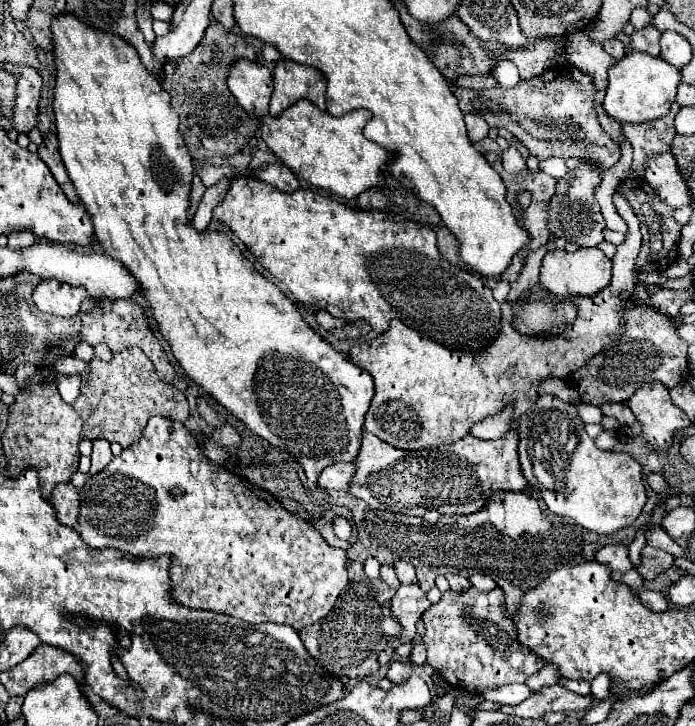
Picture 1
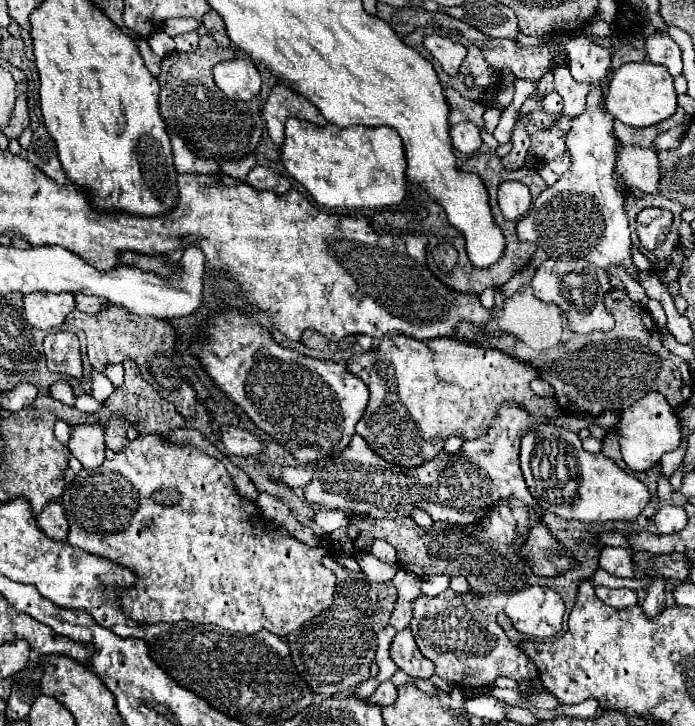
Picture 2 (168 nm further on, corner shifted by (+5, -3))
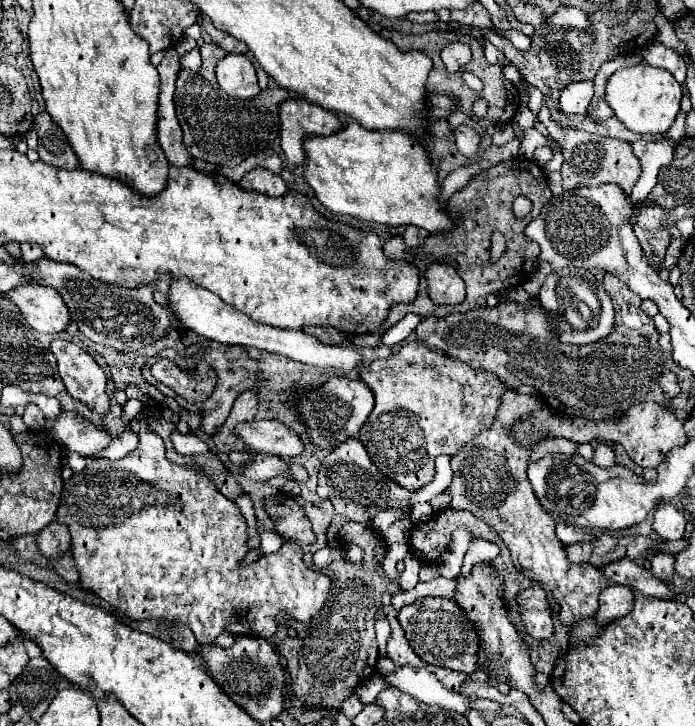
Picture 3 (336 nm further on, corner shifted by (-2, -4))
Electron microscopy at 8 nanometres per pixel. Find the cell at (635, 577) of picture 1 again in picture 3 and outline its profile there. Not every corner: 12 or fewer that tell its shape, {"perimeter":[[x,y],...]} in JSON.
{"perimeter":[[609,585],[595,621],[609,625],[633,611],[633,591]]}

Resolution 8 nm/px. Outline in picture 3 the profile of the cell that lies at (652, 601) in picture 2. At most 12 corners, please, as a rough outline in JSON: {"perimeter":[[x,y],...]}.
{"perimeter":[[659,551],[651,557],[651,573],[669,581],[675,555]]}

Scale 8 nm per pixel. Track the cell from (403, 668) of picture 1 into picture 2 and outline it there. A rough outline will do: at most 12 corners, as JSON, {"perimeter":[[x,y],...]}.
{"perimeter":[[382,682],[368,702],[378,706],[394,704],[396,686]]}

